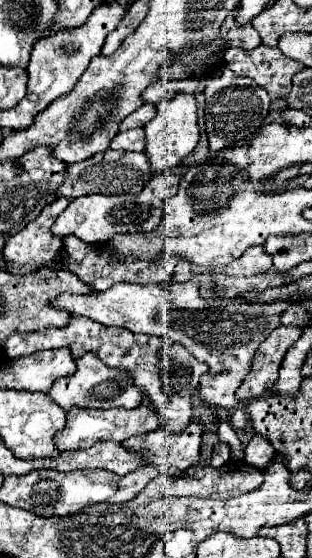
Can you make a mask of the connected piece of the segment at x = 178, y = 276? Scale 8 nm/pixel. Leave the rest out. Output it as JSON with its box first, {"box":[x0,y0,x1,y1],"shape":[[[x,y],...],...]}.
{"box":[173,261,193,282],"shape":[[[180,261],[176,266],[173,274],[173,280],[177,282],[185,282],[188,281],[193,275],[191,272],[191,264],[188,261]]]}

